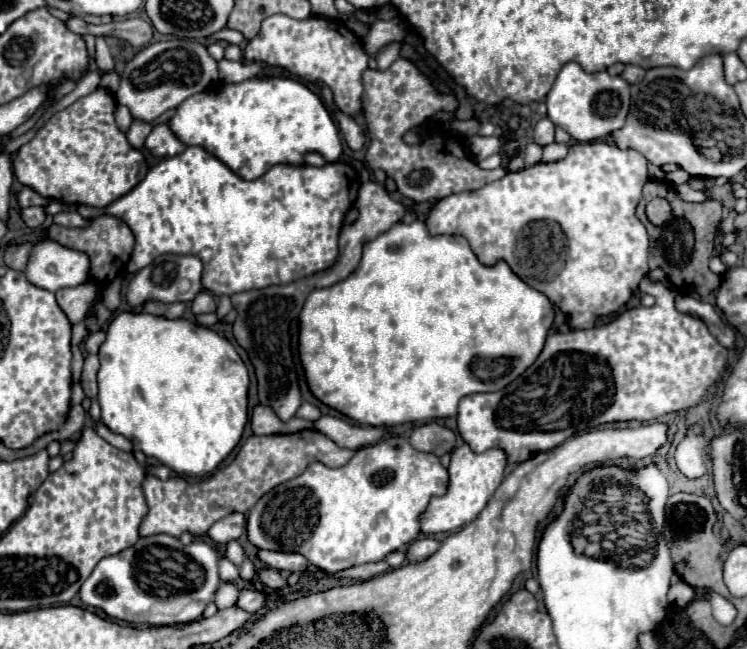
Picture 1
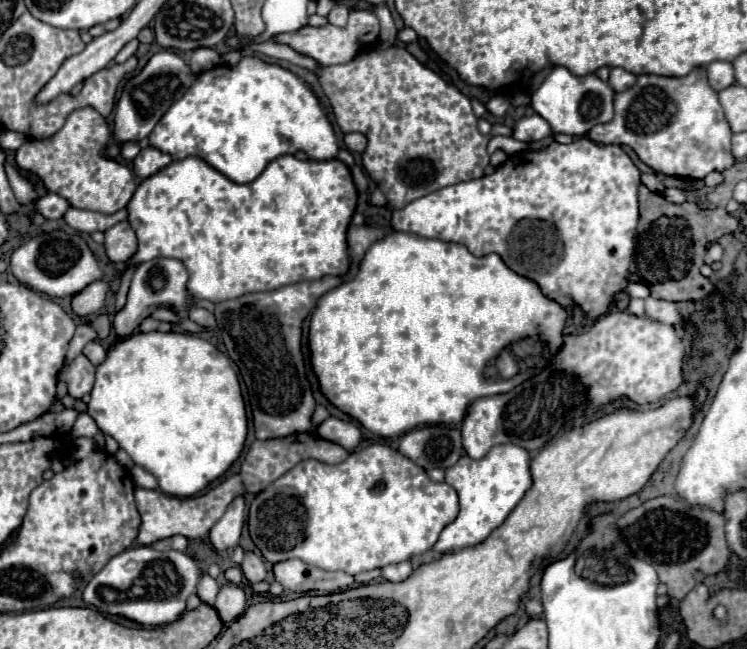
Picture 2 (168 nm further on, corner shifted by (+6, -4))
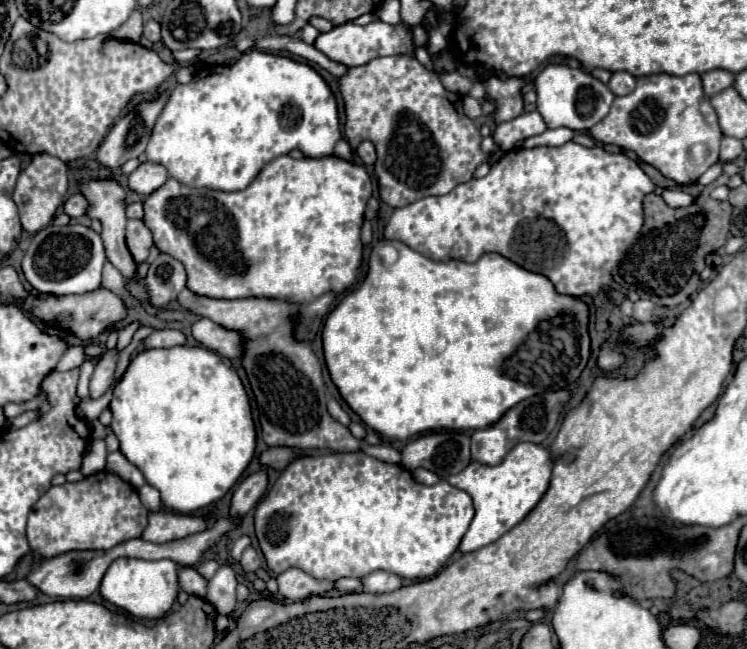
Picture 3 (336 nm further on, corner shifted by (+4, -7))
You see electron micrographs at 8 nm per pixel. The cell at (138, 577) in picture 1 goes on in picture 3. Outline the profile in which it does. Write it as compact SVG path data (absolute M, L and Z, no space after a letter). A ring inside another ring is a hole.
M119 557L115 559L101 583L101 595L109 603L113 603L119 609L129 611L131 615L139 619L157 619L169 613L173 607L179 583L177 583L177 571L179 567L171 559L159 559L159 561L145 561L145 559L131 559L131 557Z

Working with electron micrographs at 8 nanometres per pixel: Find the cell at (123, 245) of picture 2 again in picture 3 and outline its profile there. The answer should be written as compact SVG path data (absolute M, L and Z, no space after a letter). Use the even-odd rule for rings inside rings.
M127 221L127 247L137 263L143 263L149 257L149 249L153 247L153 235L143 221Z

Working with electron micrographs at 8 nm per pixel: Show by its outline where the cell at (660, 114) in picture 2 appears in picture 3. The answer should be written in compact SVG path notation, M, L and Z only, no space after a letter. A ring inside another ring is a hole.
M667 73L639 77L635 91L625 97L615 97L609 115L591 127L589 135L595 141L635 151L639 159L659 169L677 185L695 183L719 161L719 141L723 137L717 113L703 93L697 73L683 77Z

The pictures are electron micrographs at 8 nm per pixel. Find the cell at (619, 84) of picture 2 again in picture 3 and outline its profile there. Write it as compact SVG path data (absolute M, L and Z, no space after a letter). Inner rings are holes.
M617 71L611 75L611 81L607 85L615 95L629 95L635 89L635 77L627 71Z

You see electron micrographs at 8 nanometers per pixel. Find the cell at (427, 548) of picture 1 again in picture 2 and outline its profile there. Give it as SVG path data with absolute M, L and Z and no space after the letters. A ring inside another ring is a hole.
M405 560L405 562L397 562L397 564L389 564L383 568L383 578L389 580L389 582L401 582L405 578L409 578L413 572L413 566L411 566L411 560Z

